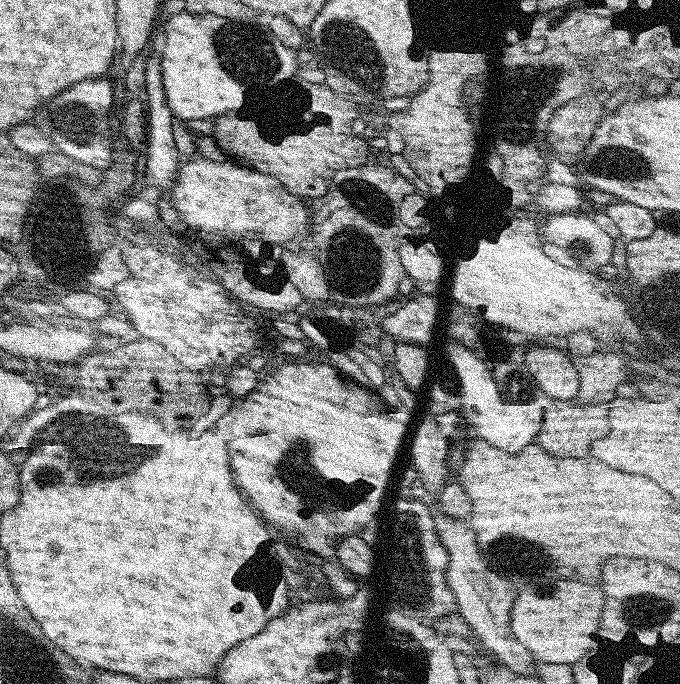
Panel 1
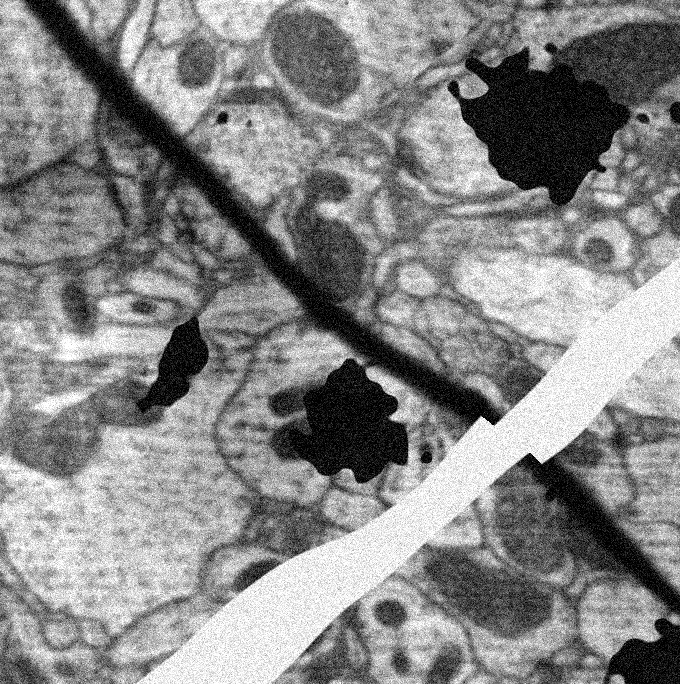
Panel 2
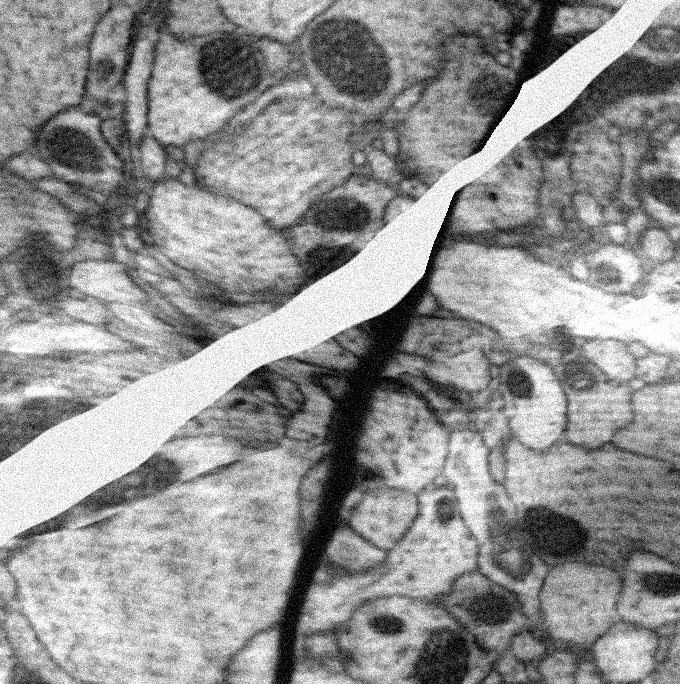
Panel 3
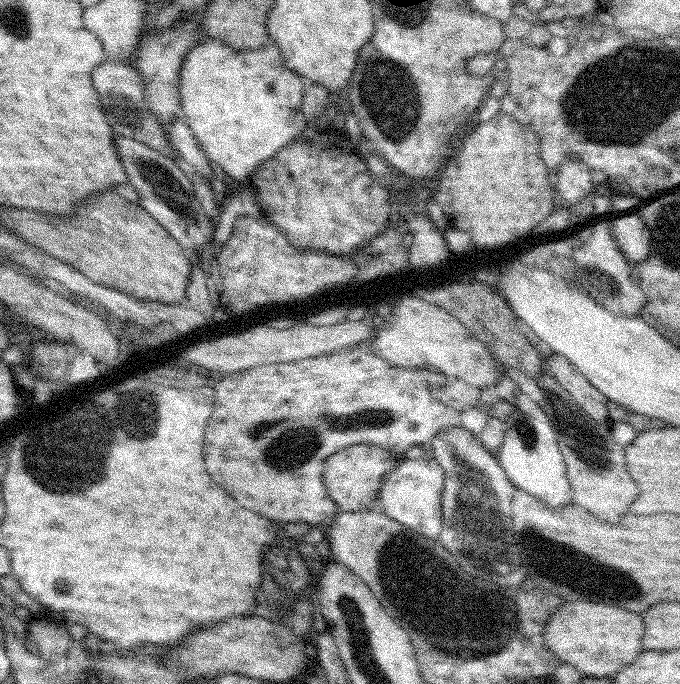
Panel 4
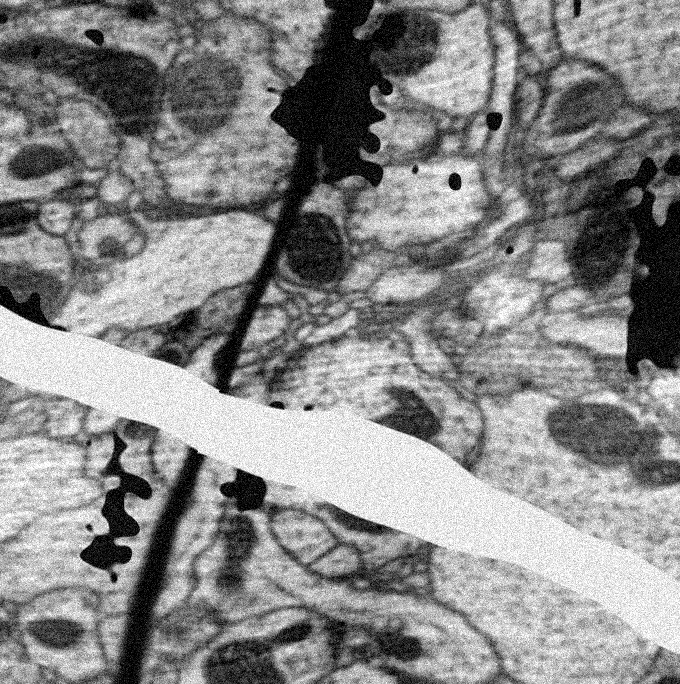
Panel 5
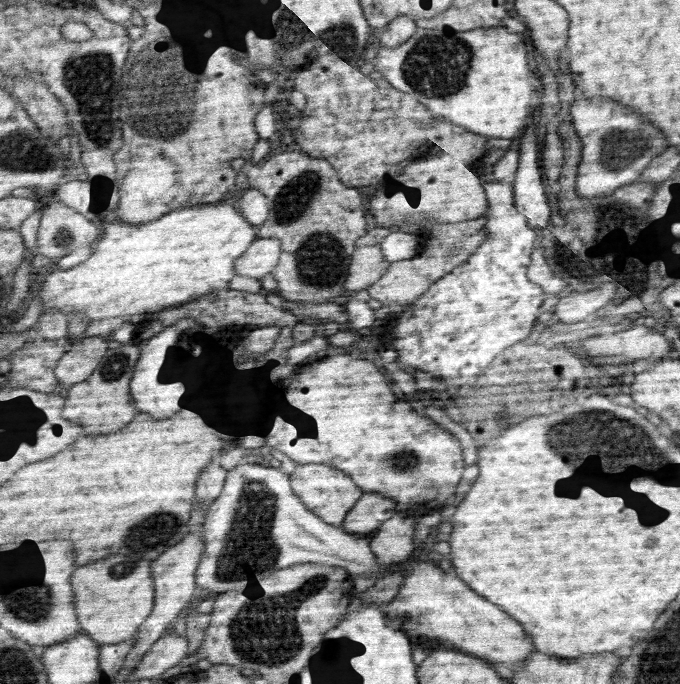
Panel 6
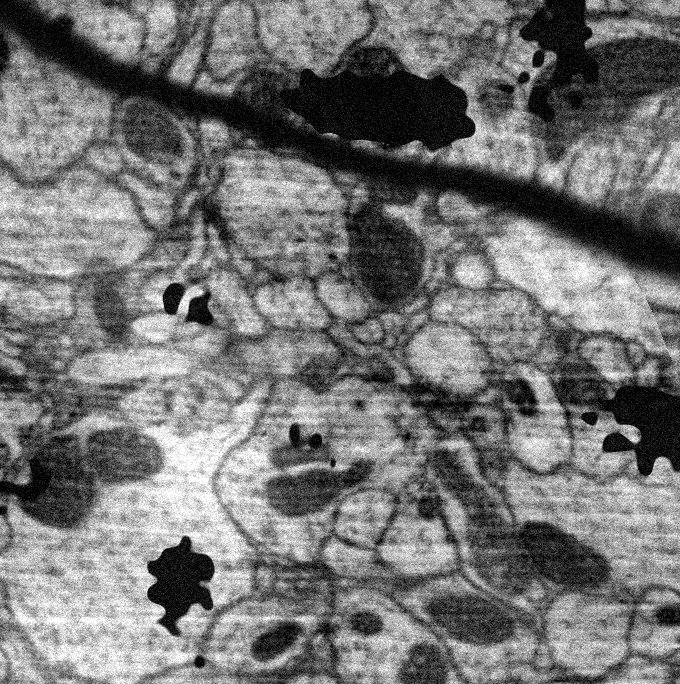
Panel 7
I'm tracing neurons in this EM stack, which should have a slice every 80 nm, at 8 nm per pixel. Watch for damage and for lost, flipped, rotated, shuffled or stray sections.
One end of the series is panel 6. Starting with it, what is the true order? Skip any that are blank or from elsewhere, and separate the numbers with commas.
6, 1, 5, 3, 7, 2, 4

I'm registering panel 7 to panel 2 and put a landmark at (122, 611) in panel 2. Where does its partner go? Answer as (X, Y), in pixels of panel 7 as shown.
(134, 670)

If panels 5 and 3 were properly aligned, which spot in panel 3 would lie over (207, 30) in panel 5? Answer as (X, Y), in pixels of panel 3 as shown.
(487, 43)

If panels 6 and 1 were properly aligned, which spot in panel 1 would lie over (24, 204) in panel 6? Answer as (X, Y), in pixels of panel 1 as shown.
(615, 210)

